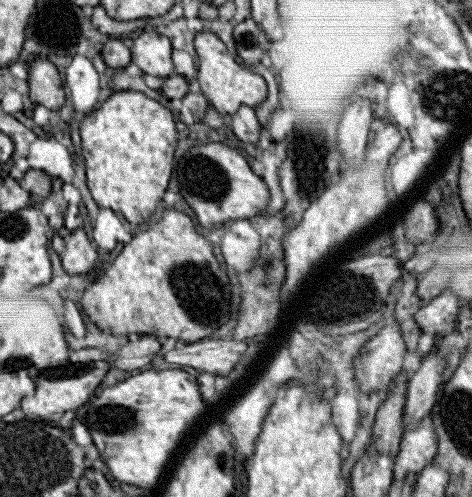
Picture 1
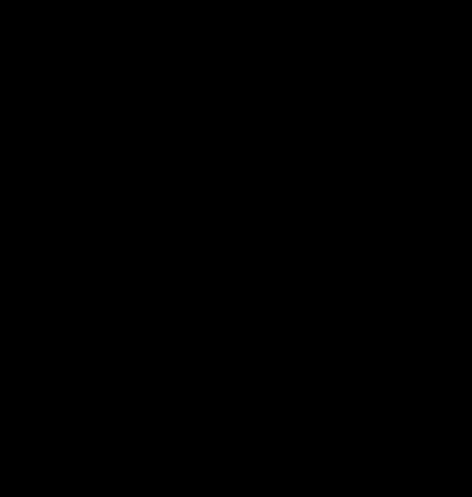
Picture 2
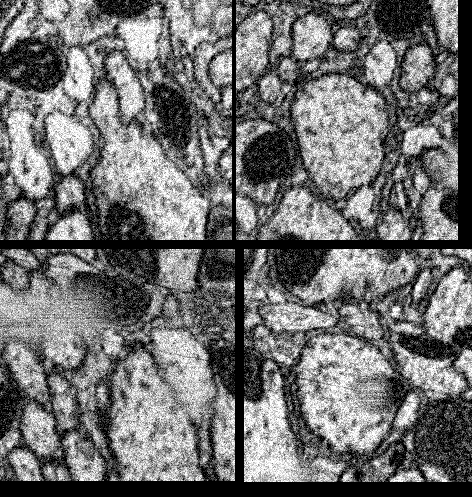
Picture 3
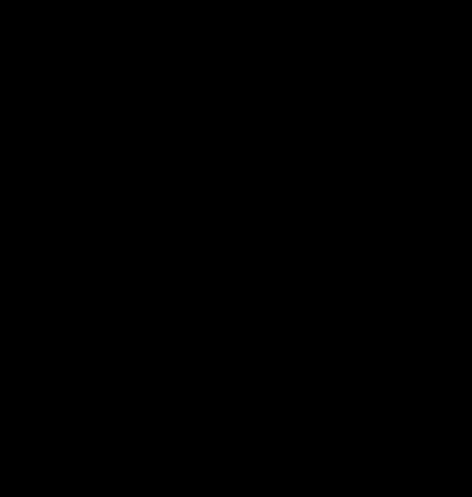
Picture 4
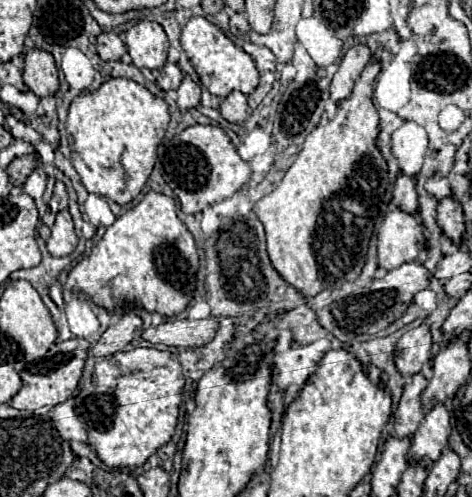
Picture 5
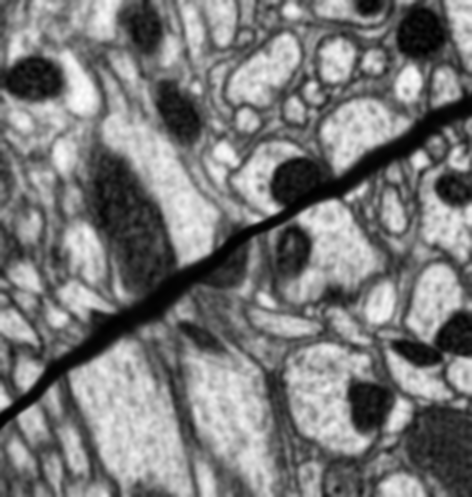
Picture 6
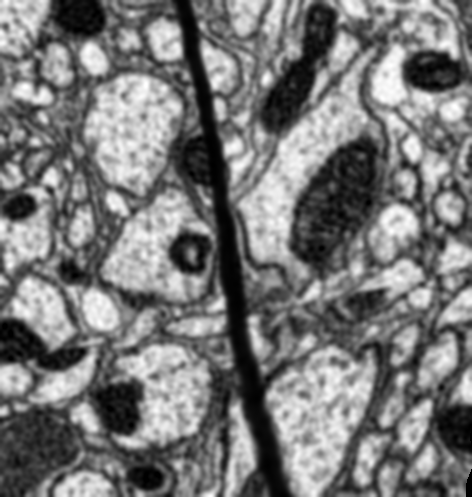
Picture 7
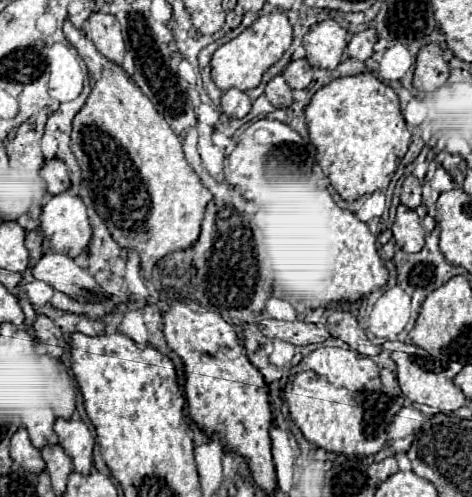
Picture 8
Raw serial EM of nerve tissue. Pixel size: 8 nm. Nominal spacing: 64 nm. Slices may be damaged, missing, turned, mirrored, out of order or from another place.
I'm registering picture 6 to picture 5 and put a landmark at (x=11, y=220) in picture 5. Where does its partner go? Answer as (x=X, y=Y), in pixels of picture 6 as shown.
(x=443, y=197)

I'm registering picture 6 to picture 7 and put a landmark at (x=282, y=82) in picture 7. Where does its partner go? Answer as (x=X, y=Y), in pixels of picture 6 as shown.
(x=182, y=92)

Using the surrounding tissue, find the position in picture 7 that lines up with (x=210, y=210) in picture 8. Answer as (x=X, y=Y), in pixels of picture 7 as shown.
(x=238, y=216)

